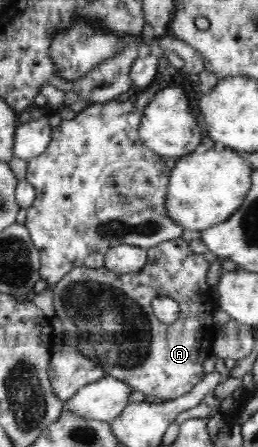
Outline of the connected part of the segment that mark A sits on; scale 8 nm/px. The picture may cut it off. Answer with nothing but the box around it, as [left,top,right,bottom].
[54,239,221,402]

